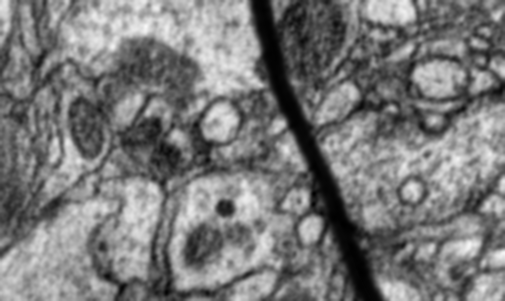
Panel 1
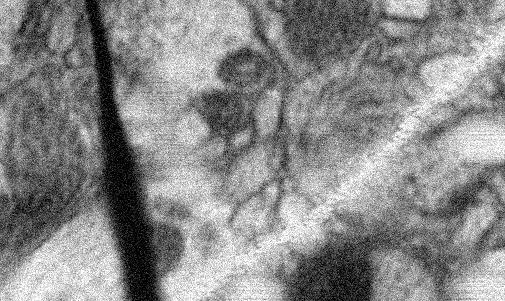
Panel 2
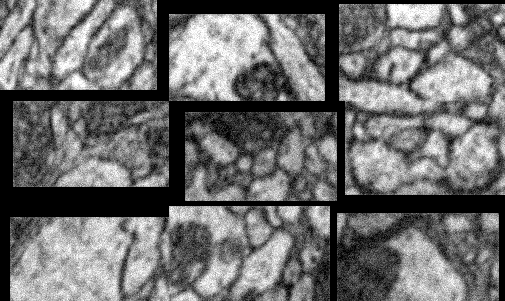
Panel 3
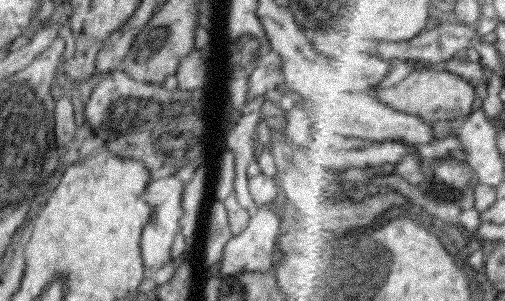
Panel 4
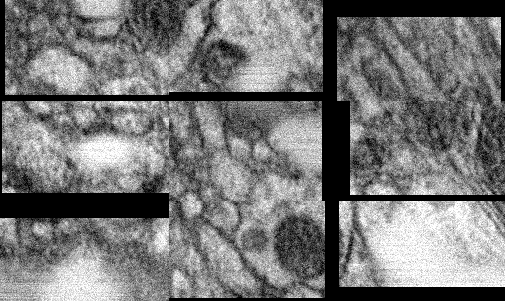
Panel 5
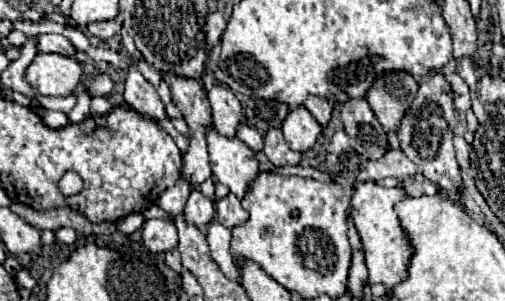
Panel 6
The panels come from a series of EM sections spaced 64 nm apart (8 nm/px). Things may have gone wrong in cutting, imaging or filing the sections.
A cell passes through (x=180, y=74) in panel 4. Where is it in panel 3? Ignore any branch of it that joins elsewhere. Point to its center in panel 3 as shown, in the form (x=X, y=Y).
(x=141, y=84)

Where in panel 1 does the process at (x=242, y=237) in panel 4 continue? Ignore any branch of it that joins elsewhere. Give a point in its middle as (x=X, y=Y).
(x=246, y=292)

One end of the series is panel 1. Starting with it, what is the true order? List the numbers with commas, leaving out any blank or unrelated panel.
1, 6, 2, 5, 3, 4

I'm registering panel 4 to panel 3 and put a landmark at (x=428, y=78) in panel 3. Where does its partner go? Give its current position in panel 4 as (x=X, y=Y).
(x=401, y=86)

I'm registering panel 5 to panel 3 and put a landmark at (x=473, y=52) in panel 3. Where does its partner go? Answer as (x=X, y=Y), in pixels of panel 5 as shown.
(x=37, y=43)

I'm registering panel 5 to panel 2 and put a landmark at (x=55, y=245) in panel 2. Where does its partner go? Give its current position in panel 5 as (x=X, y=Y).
(x=495, y=242)

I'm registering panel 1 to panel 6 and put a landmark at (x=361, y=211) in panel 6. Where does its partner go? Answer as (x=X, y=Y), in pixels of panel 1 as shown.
(x=156, y=206)

